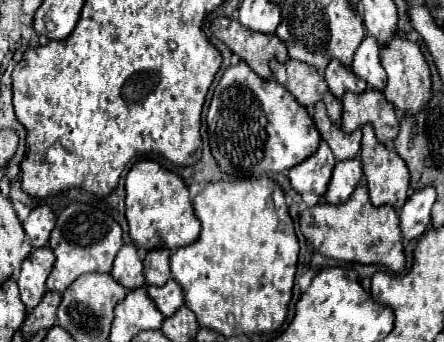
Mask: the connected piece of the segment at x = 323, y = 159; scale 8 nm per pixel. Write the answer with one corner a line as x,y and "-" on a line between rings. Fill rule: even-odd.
322,141
318,151
312,157
308,157
306,161
302,161
300,165
290,169
288,177
290,177
292,187
298,193
312,191
322,197
332,179
334,165
336,165
336,159
332,157
332,151
328,149
328,145
324,145
324,141

